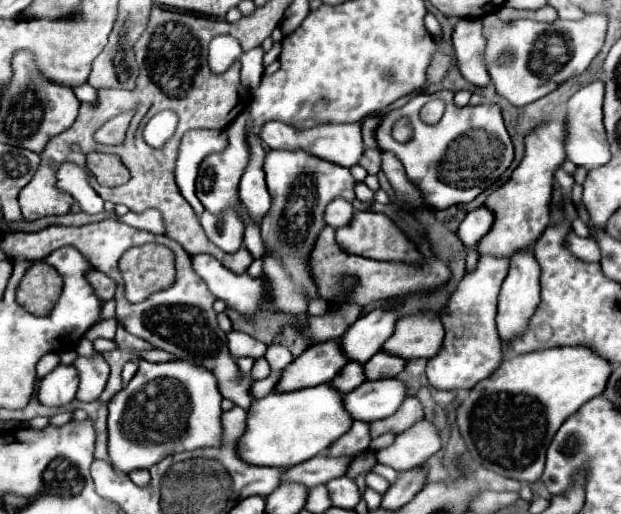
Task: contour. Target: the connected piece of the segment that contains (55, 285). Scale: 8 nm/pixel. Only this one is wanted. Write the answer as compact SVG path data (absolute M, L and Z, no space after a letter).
M32 261L32 267L24 275L24 307L30 309L34 315L46 315L58 301L60 293L62 293L62 277L58 275L58 271L46 265L44 261Z

